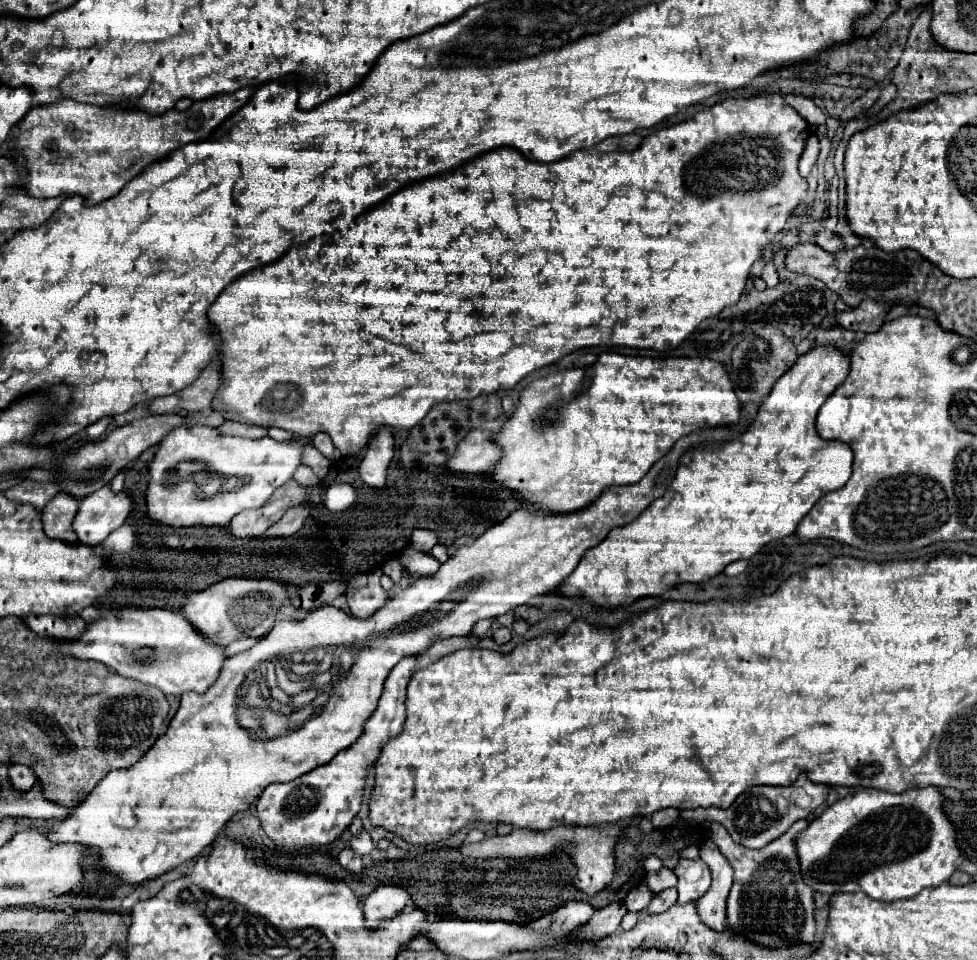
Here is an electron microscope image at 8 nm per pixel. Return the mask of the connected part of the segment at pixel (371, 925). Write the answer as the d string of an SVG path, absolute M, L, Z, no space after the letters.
M383 885L377 887L365 901L363 901L363 911L365 911L365 927L369 931L381 929L381 923L387 919L393 919L399 915L405 905L409 903L409 893L403 887L395 885Z

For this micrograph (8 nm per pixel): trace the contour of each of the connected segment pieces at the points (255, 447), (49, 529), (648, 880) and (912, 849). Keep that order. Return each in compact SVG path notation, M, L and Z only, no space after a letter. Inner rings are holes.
M183 423L175 427L155 451L153 461L149 463L149 485L147 485L147 515L149 519L169 525L169 527L225 527L233 519L233 515L245 511L245 509L257 509L267 503L271 493L285 485L295 469L301 465L301 451L307 443L305 441L289 441L289 443L277 443L271 437L263 439L243 439L243 437L231 437L219 433L215 427L199 425L199 423ZM181 461L199 461L205 465L207 471L223 475L223 477L235 477L237 485L233 491L221 491L211 499L197 499L195 495L195 483L177 483L175 489L169 489L163 485L163 479L169 471L175 469Z
M57 493L41 511L43 531L51 539L61 539L69 545L77 545L77 535L71 529L71 521L77 515L79 501L67 493Z
M663 867L663 869L657 871L657 873L647 873L647 875L645 875L645 885L649 887L651 893L661 893L663 889L675 887L675 883L677 883L677 877L675 877L675 873L673 873L671 869L667 869L667 867Z
M937 787L909 789L899 795L879 789L861 789L829 805L807 825L805 833L797 835L795 839L805 883L813 891L827 895L837 891L863 891L877 901L895 901L913 897L925 887L939 887L941 883L949 881L961 853L955 845L953 825L943 813L943 799L945 797Z

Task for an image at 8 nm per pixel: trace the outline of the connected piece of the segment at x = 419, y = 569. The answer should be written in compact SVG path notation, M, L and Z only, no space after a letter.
M407 547L403 549L401 557L401 567L403 571L407 571L409 575L431 575L439 569L439 561L433 559L429 553L423 553L415 547Z

